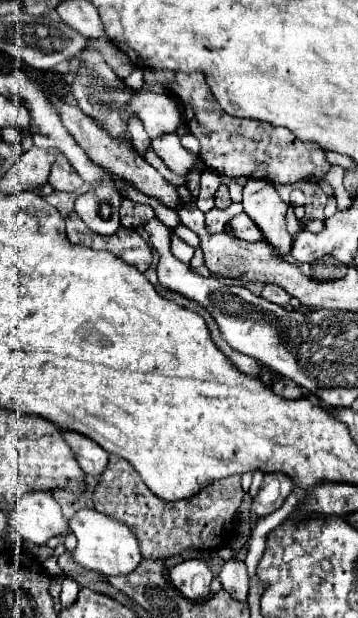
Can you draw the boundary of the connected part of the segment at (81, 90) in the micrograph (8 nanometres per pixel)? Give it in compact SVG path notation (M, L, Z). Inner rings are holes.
M82 49L82 53L76 59L80 61L80 67L74 73L72 95L78 103L78 107L90 119L94 119L112 139L126 135L128 119L134 115L142 121L150 139L168 133L176 133L176 129L182 121L182 115L180 115L178 99L174 99L174 95L154 93L154 91L124 91L122 89L126 85L124 79L114 73L114 69L104 61L104 57L98 49Z

